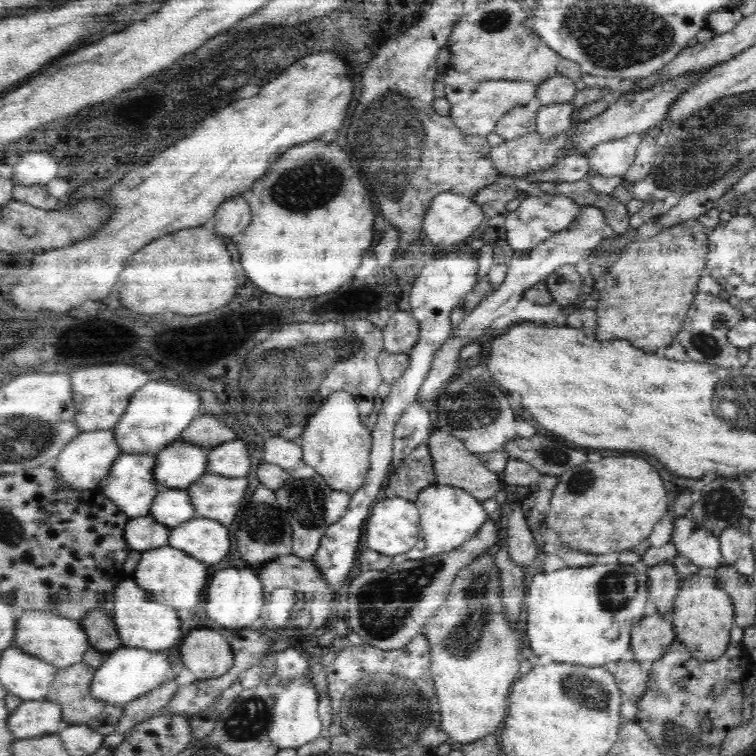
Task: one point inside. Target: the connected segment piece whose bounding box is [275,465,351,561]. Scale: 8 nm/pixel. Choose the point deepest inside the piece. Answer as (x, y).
(312, 506)

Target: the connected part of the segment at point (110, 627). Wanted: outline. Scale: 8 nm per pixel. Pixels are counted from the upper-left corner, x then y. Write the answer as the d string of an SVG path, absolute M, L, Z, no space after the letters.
M103 609L92 610L79 622L87 634L89 646L96 651L106 654L123 647L112 615Z

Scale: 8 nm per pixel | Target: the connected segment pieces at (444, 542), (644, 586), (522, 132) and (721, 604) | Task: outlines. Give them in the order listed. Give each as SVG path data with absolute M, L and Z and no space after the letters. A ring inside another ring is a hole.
M434 484L423 488L415 500L419 510L419 537L416 546L402 554L394 555L394 564L402 564L410 560L420 560L433 554L448 552L458 548L478 532L478 529L490 518L484 511L482 501L474 498L468 491L460 487Z
M618 563L613 565L608 564L607 566L592 565L588 567L583 565L582 567L559 568L552 572L536 574L532 580L532 584L527 587L527 594L525 595L525 600L523 602L523 607L528 613L528 630L526 630L526 634L528 634L528 642L530 642L530 648L538 657L542 656L542 654L550 654L550 656L552 656L550 660L554 660L554 662L568 662L584 666L600 666L606 664L607 662L622 661L622 656L631 650L632 628L637 624L637 622L640 622L640 620L644 618L646 604L649 601L648 588L648 576L646 572L644 572L644 568L637 565L632 566L632 564ZM615 624L618 626L618 632L620 634L618 634L618 638L610 640L610 638L606 638L606 636L604 636L604 633L607 630L610 630Z
M532 98L525 106L518 106L504 114L497 123L495 133L504 140L515 140L536 131L540 102Z
M697 573L682 579L672 614L676 641L688 649L696 660L715 661L729 650L735 609L730 596L718 586L715 578L702 577Z

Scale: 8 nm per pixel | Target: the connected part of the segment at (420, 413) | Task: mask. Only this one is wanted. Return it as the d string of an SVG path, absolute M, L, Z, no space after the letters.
M420 400L406 408L400 420L394 426L393 459L391 468L398 468L398 464L416 448L422 446L429 440L433 431L430 424L430 413L428 407L424 407Z

